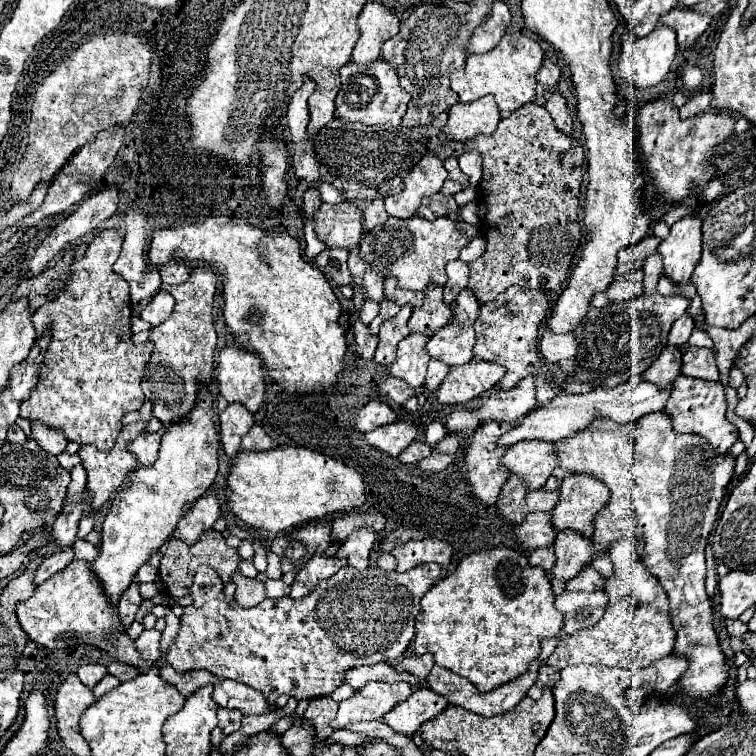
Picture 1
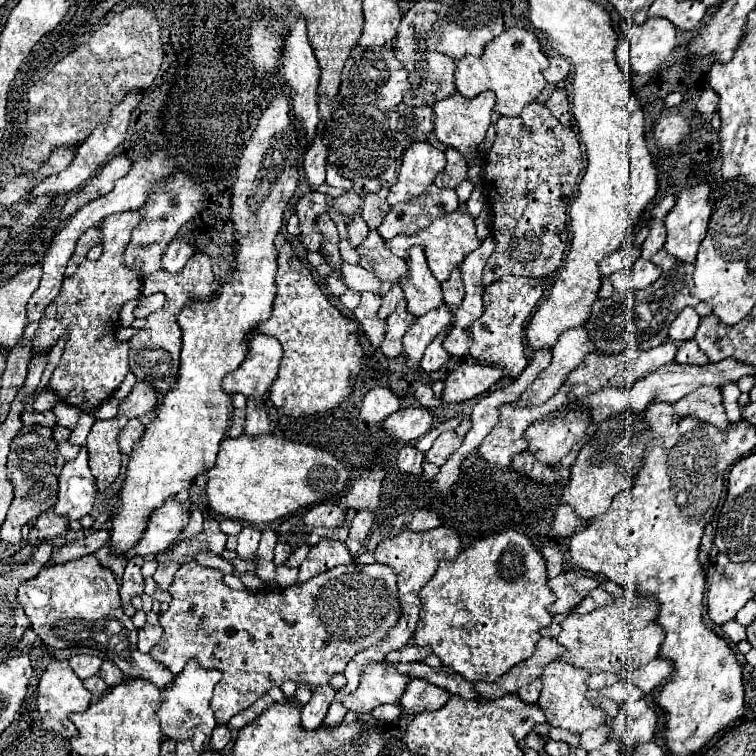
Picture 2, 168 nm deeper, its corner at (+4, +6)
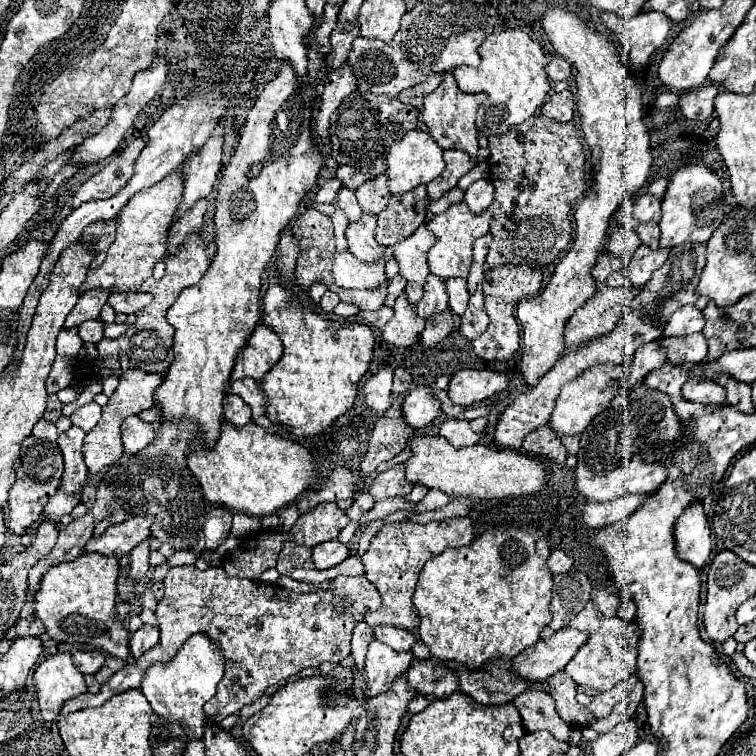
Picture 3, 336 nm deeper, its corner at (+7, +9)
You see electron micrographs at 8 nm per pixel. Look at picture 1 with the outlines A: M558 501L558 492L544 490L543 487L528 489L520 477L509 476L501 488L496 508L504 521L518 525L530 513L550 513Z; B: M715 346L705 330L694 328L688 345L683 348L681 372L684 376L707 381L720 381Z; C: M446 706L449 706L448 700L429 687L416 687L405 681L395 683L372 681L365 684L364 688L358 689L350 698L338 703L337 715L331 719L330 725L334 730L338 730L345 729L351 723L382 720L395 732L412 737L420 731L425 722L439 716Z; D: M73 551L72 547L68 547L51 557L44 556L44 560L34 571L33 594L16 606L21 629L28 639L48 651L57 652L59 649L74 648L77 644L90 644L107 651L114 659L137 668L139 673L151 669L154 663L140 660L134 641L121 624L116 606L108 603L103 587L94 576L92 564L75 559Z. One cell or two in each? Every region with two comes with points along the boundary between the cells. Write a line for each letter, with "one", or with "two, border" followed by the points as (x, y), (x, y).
A: one
B: two, border (687, 346), (709, 347), (713, 350)
C: two, border (414, 686), (411, 693), (403, 701), (387, 711), (381, 717), (382, 719)
D: two, border (74, 559), (63, 569), (55, 572), (35, 587)

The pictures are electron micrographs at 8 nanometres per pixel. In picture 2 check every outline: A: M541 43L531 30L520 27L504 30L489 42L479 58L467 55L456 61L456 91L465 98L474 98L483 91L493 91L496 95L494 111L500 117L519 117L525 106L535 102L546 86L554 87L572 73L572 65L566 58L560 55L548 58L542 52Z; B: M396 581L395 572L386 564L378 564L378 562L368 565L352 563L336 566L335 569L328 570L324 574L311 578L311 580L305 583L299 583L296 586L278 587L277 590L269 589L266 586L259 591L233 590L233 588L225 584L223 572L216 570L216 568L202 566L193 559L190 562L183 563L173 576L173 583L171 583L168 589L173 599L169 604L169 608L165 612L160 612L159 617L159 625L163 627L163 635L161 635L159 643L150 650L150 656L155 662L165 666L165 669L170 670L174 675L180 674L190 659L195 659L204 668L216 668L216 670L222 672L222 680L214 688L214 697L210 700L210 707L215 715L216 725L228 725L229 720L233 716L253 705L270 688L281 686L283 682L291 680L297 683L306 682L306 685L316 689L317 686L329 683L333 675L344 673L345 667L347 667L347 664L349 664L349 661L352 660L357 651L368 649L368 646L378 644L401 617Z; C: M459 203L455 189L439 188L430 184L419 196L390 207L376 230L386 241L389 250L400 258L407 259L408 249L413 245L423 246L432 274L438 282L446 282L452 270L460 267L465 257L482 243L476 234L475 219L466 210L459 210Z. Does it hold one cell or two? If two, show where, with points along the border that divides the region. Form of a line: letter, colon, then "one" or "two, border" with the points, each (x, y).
A: two, border (549, 58), (548, 65), (541, 72), (548, 85)
B: one
C: two, border (457, 209), (437, 217), (429, 225), (413, 234), (400, 234), (386, 241)

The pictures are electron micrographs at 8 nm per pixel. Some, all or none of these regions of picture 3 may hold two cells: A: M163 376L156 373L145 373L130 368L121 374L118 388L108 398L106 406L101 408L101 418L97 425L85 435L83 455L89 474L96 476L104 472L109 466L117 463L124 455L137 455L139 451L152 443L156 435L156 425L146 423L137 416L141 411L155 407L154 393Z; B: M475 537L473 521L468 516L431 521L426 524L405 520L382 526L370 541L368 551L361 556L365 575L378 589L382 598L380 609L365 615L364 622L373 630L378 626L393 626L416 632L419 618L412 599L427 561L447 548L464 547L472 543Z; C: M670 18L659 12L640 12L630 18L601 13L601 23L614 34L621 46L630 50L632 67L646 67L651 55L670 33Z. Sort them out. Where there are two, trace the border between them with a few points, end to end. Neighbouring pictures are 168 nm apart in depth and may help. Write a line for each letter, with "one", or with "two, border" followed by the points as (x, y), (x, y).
A: two, border (136, 415), (129, 415), (120, 424), (120, 440), (124, 454)
B: one
C: one

